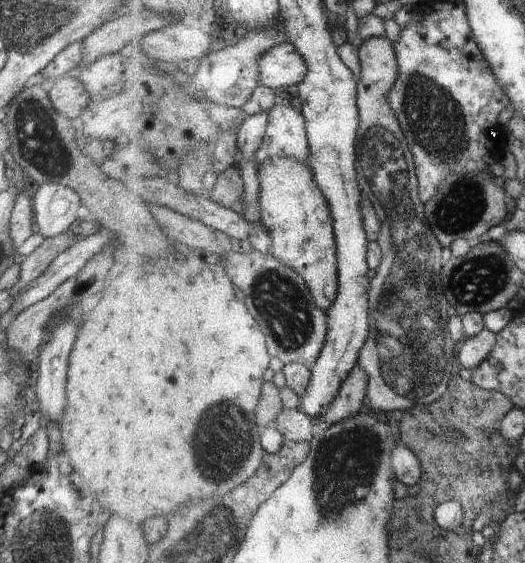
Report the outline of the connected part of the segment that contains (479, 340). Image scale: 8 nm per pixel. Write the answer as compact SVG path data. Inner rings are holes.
M485 328L477 337L468 338L464 343L458 355L459 363L471 370L479 367L495 349L497 342L498 334Z

